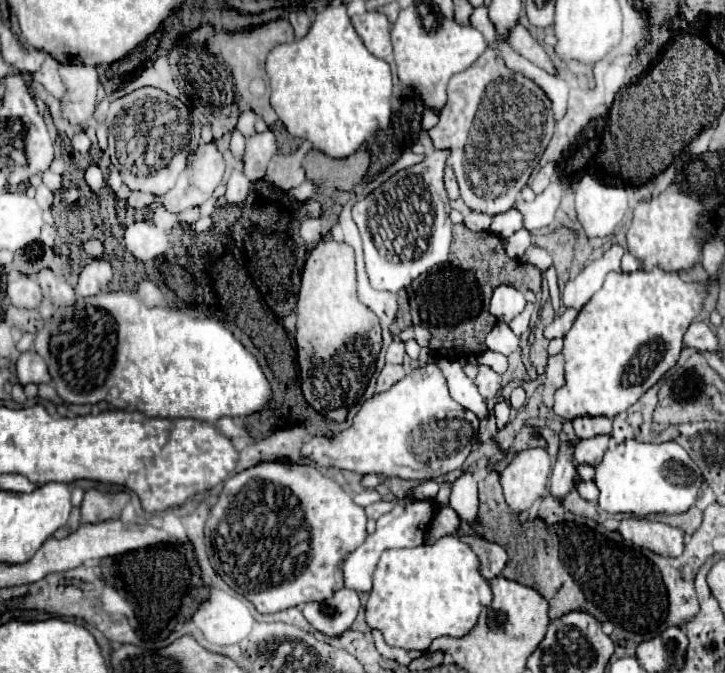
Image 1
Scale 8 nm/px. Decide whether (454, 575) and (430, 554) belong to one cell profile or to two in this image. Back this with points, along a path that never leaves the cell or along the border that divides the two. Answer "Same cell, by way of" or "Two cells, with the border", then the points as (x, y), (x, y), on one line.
Same cell, by way of (442, 563)

